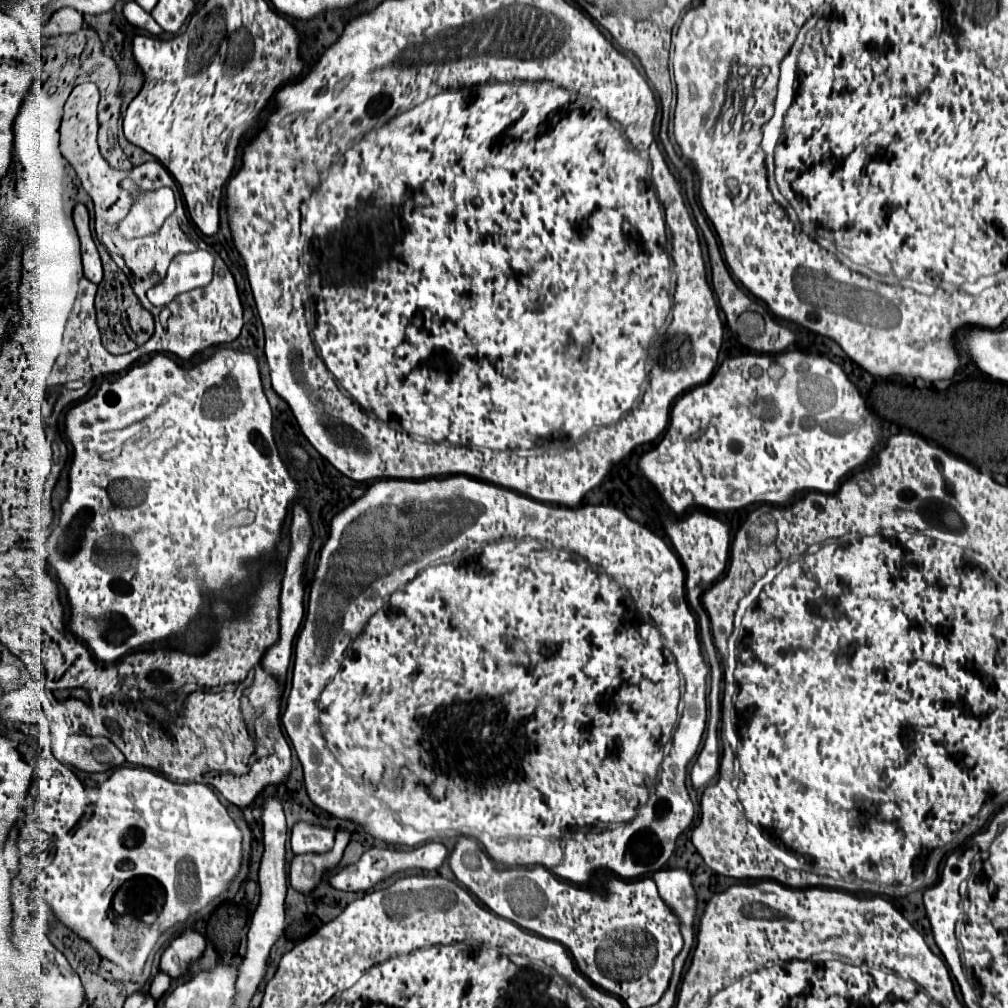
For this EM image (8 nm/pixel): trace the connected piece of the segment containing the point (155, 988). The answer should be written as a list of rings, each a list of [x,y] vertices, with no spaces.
[[[160,971],[160,973],[154,977],[152,985],[150,985],[150,995],[158,1001],[158,999],[168,991],[168,987],[170,987],[170,977]]]

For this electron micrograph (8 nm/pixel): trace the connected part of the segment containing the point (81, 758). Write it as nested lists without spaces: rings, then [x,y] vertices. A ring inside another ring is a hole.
[[[84,733],[68,737],[64,759],[72,767],[88,773],[112,771],[126,761],[122,751],[108,737],[90,737]]]

